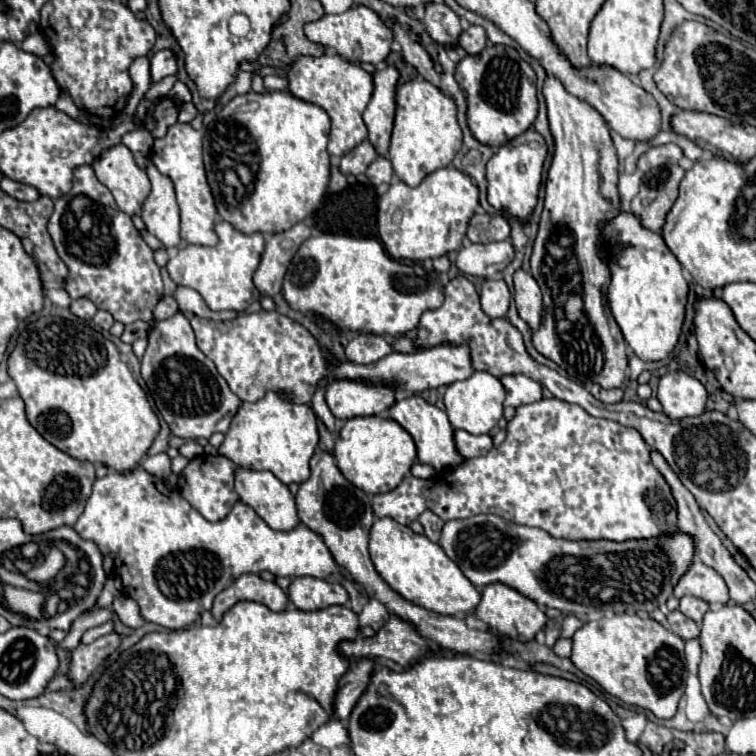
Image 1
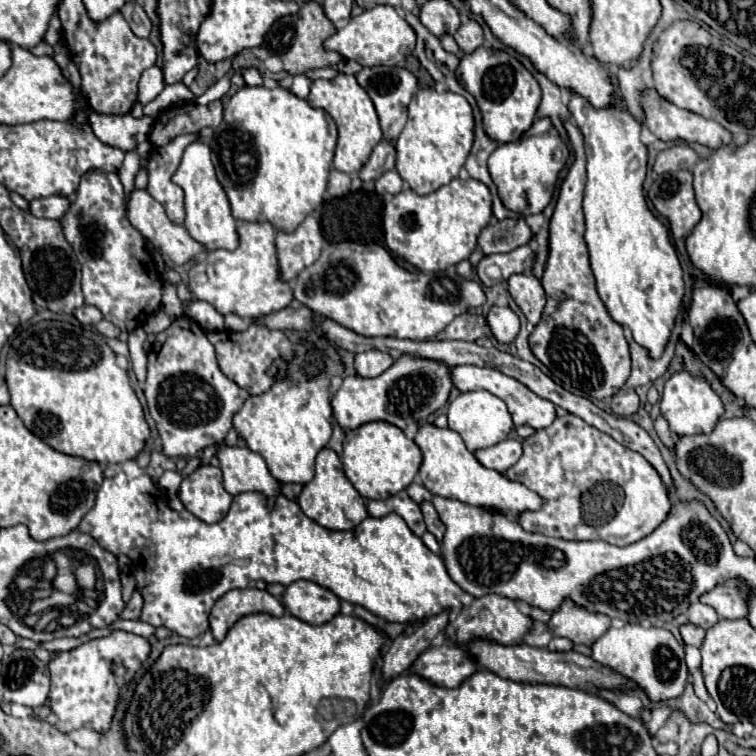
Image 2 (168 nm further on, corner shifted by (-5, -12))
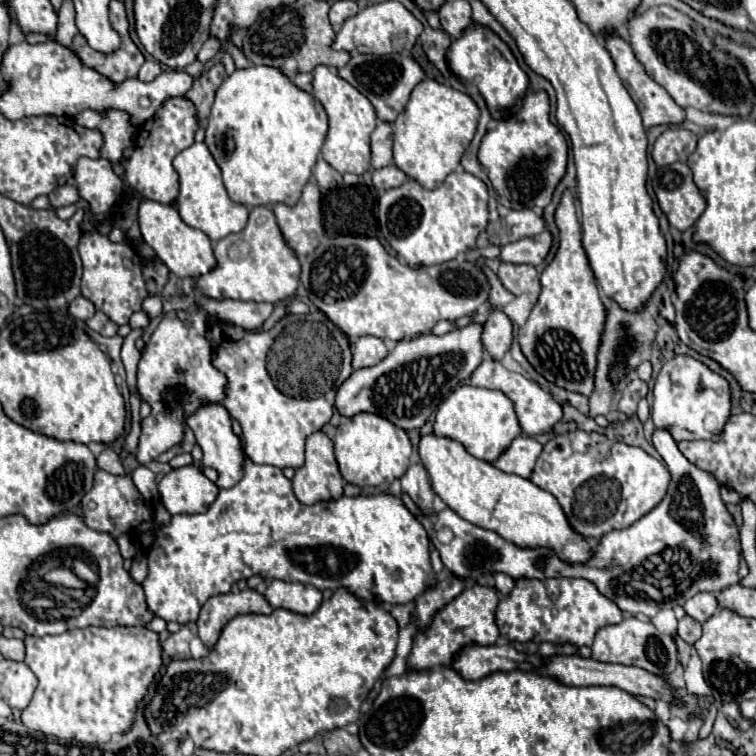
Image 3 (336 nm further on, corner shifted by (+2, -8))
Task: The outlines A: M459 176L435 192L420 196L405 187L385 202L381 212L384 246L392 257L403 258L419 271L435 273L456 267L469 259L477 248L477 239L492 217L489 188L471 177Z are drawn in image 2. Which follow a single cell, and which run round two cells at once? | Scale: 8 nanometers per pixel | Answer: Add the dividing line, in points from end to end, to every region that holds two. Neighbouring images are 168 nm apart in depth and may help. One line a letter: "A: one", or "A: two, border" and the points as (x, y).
A: one

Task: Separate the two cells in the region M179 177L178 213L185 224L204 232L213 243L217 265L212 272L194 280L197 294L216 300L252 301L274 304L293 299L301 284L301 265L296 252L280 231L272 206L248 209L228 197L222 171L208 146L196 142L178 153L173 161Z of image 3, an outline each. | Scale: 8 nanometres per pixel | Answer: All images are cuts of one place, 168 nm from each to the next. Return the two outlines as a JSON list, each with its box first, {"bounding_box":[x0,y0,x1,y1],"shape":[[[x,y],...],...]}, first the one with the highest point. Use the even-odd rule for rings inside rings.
[{"bounding_box":[173,141,249,243],"shape":[[[194,141],[192,146],[175,156],[173,165],[179,177],[179,194],[175,205],[185,224],[204,232],[212,243],[244,229],[248,222],[249,209],[228,197],[222,171],[206,143]]]},{"bounding_box":[194,206,301,304],"shape":[[[272,206],[249,209],[248,222],[241,232],[229,234],[213,243],[217,265],[212,272],[194,280],[197,294],[216,300],[252,301],[274,304],[293,299],[301,284],[301,265],[296,252],[280,231]]]}]

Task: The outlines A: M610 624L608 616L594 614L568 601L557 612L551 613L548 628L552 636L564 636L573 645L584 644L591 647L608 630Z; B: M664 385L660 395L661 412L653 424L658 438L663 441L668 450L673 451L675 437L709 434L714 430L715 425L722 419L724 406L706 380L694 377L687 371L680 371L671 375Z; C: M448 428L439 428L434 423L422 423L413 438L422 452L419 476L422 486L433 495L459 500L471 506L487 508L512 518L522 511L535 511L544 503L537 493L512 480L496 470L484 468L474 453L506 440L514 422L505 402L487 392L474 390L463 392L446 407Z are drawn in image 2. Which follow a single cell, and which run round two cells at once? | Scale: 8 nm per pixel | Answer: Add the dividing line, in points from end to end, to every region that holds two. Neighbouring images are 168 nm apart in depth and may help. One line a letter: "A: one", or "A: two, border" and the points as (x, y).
A: one
B: two, border (661, 413), (666, 420), (669, 430), (675, 436)
C: two, border (448, 428), (450, 427), (473, 453)

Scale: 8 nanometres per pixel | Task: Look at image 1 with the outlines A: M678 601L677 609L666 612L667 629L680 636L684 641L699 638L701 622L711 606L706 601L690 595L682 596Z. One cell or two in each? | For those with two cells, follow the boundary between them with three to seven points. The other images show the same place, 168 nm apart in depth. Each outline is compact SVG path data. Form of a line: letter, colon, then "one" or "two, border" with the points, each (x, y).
A: two, border (678, 607), (688, 617), (699, 626)

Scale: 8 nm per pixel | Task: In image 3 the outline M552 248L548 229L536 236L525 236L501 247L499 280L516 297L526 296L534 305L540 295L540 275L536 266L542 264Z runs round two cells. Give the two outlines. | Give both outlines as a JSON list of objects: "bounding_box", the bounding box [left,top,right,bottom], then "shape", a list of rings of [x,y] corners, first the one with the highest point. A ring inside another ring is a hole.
[{"bounding_box":[499,229,552,264],"shape":[[[548,229],[536,236],[525,236],[501,247],[499,260],[512,264],[542,264],[552,248],[552,233]]]},{"bounding_box":[497,261,540,305],"shape":[[[500,261],[497,275],[503,286],[516,297],[526,296],[534,305],[540,295],[540,275],[532,264],[512,264]]]}]

